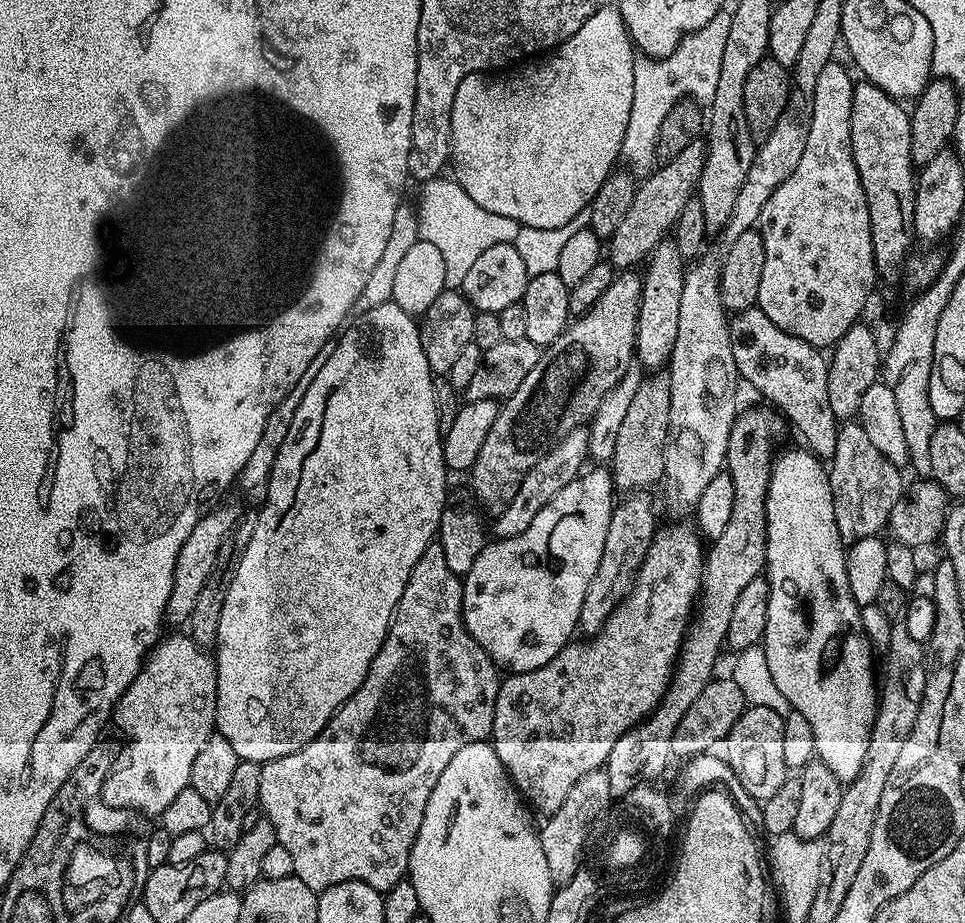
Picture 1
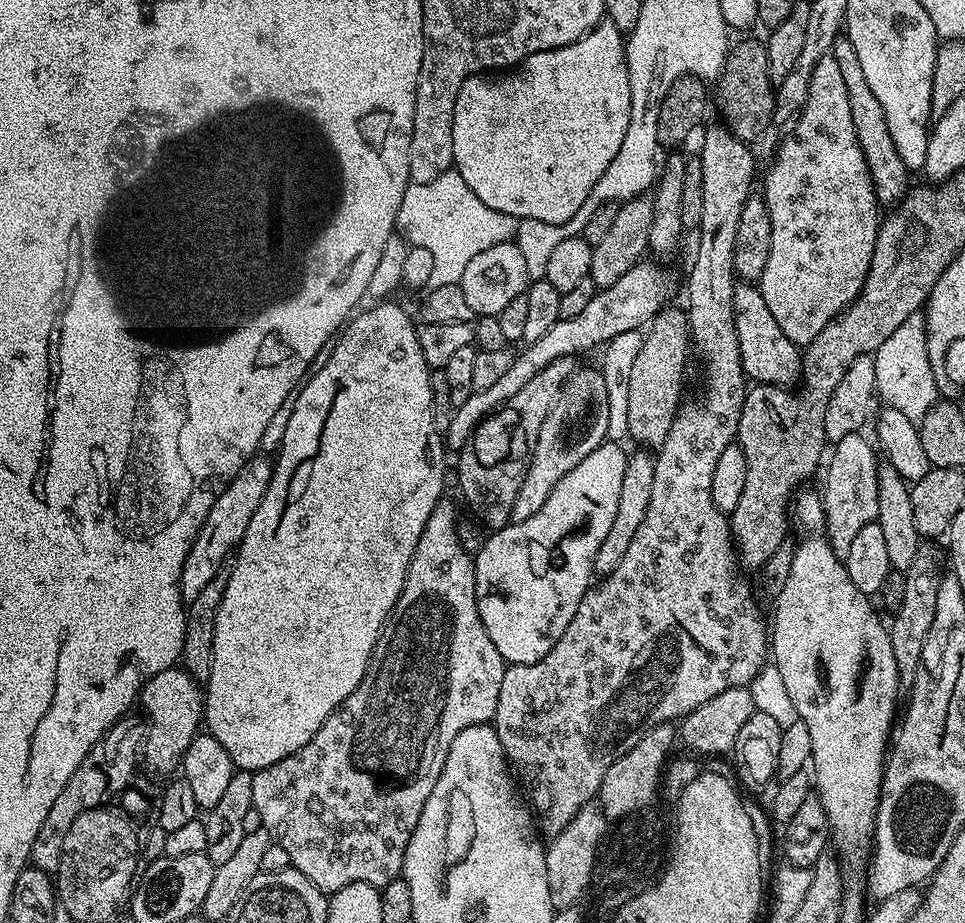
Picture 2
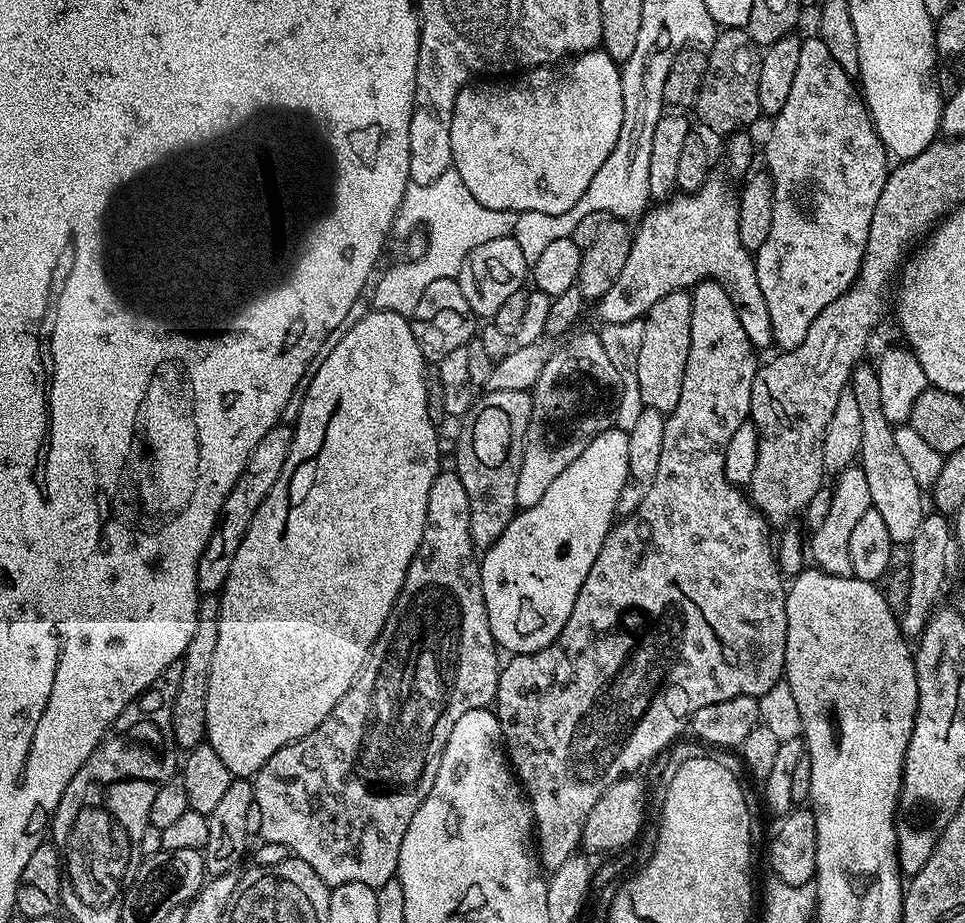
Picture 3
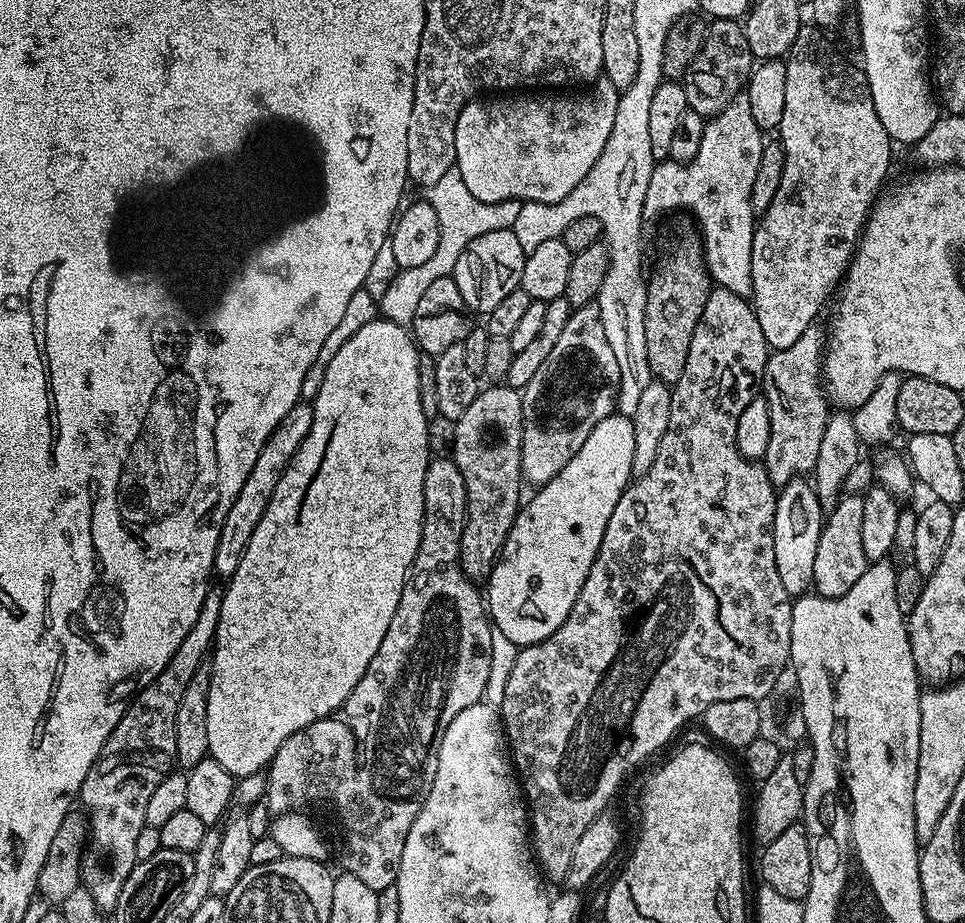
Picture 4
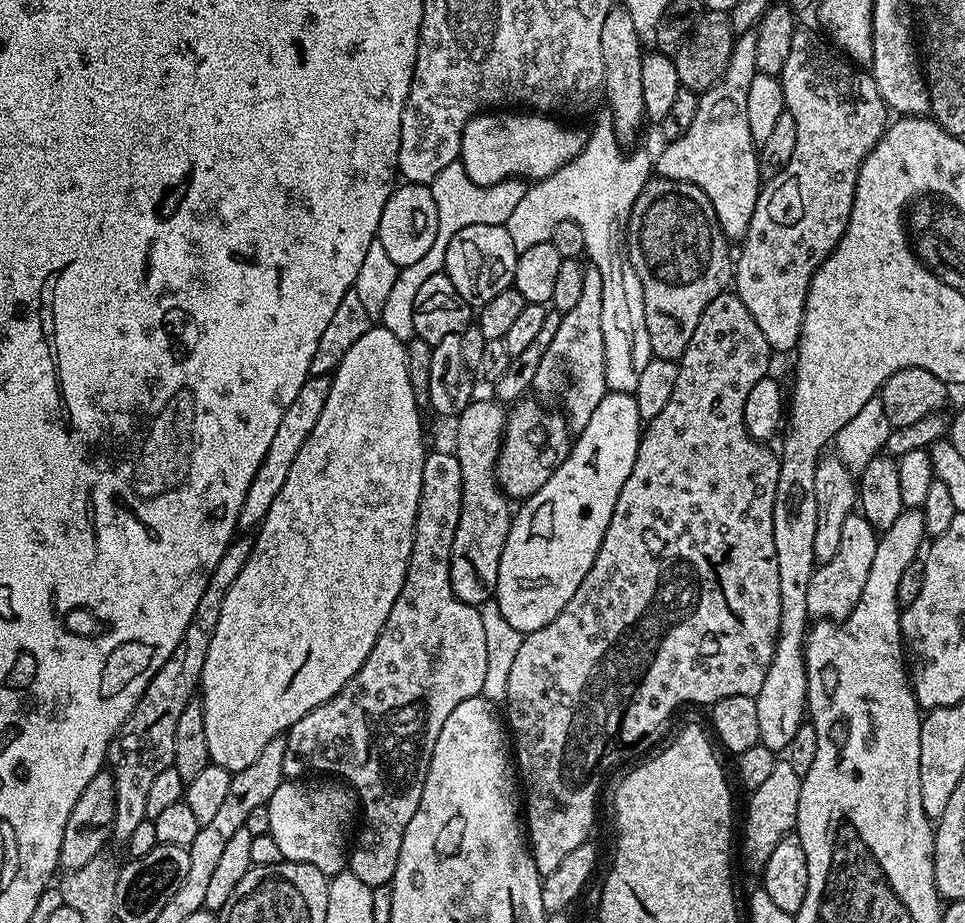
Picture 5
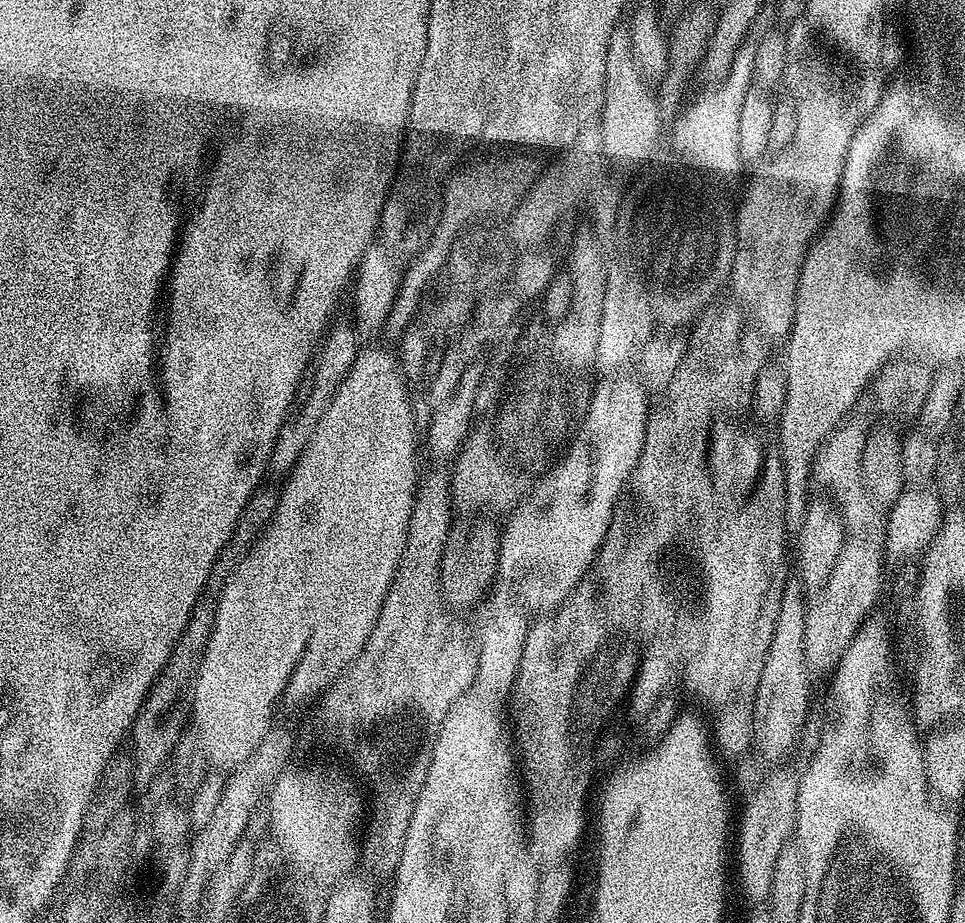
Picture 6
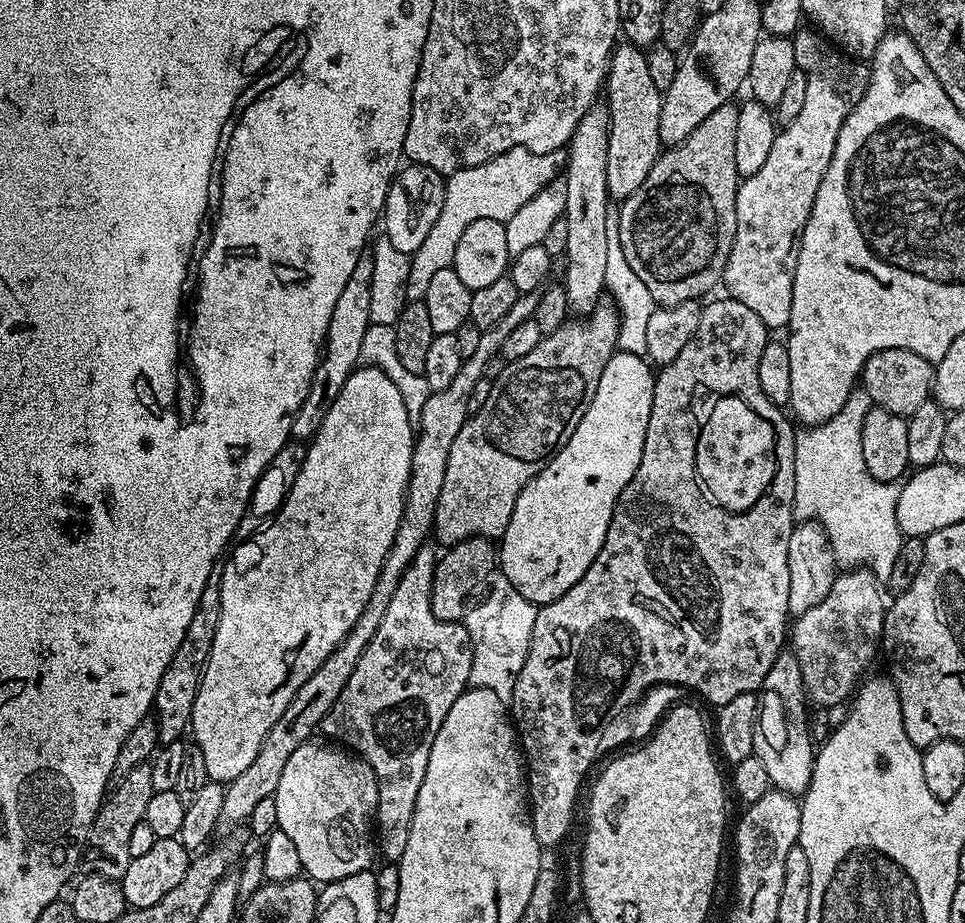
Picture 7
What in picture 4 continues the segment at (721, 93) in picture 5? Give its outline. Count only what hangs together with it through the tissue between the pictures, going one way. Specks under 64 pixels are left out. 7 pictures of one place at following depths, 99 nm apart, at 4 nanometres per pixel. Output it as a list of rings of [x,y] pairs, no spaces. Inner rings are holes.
[[[741,94],[733,98],[718,115],[707,117],[702,130],[702,143],[691,162],[679,164],[669,159],[659,161],[650,174],[650,186],[646,186],[645,221],[652,222],[675,208],[689,208],[696,215],[695,223],[704,250],[704,264],[708,267],[713,285],[745,298],[752,295],[750,254],[758,223],[757,215],[750,206],[750,190],[754,190],[754,178],[758,178],[758,162],[762,162],[765,143],[765,133],[760,131],[758,122],[754,122],[747,95]]]

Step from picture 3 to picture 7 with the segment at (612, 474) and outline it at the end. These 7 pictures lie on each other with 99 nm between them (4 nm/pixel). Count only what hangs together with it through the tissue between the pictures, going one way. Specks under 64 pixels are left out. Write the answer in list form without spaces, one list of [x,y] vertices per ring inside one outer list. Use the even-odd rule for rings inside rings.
[[[619,350],[613,352],[610,362],[606,362],[606,370],[602,370],[602,378],[598,378],[598,390],[586,414],[582,414],[582,422],[578,422],[574,434],[570,434],[566,446],[562,446],[562,450],[558,450],[554,459],[524,487],[522,494],[518,494],[518,502],[514,502],[514,514],[510,514],[510,526],[506,526],[504,535],[498,540],[498,568],[514,586],[514,590],[518,590],[518,594],[522,594],[522,598],[526,598],[531,604],[543,606],[562,598],[562,594],[566,594],[566,590],[570,590],[570,586],[574,586],[574,582],[578,582],[578,578],[582,578],[582,574],[590,570],[590,562],[598,558],[598,550],[602,550],[602,542],[606,542],[606,530],[610,526],[614,506],[622,490],[626,490],[626,482],[634,478],[634,470],[638,470],[638,462],[642,462],[642,446],[646,442],[646,426],[650,423],[650,406],[654,402],[655,381],[653,365],[641,353]]]

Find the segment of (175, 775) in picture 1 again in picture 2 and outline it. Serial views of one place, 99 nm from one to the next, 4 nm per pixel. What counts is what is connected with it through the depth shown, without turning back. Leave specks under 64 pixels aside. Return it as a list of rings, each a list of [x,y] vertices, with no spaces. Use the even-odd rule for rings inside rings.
[[[173,666],[154,674],[140,689],[139,703],[144,703],[148,715],[146,739],[142,745],[142,760],[156,772],[177,771],[186,746],[198,735],[204,715],[204,692],[197,680],[183,667]]]

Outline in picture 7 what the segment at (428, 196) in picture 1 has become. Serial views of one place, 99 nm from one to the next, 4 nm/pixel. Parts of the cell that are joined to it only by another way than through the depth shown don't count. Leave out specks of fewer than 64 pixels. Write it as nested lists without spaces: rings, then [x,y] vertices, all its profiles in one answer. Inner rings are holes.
[[[511,148],[490,162],[482,162],[482,166],[463,168],[447,177],[445,186],[445,201],[442,210],[431,227],[430,234],[423,239],[422,246],[411,255],[409,280],[406,281],[405,294],[408,300],[423,300],[426,289],[432,279],[441,270],[452,267],[454,250],[458,246],[458,238],[470,226],[470,222],[478,222],[478,218],[505,221],[514,218],[534,194],[553,183],[563,173],[566,167],[566,152],[559,148],[546,154],[534,154],[534,150]]]

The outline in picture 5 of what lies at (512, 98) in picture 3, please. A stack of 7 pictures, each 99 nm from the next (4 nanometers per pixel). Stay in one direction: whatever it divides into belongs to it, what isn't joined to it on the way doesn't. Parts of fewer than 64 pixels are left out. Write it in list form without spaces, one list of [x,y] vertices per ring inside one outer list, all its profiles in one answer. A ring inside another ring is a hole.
[[[492,110],[487,114],[474,116],[464,127],[459,161],[470,179],[483,188],[513,178],[525,182],[544,180],[559,170],[563,164],[573,160],[586,143],[585,133],[575,132],[574,129],[567,128],[556,120],[559,119],[548,114],[537,114],[531,110]]]

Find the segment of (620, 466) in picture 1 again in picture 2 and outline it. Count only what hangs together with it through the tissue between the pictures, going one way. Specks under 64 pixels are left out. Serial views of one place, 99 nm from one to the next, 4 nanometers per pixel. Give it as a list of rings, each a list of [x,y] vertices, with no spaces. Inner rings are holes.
[[[665,306],[660,309],[660,313],[652,319],[652,323],[647,325],[646,331],[643,333],[644,341],[642,342],[642,350],[638,350],[638,355],[634,357],[634,367],[630,370],[630,398],[626,405],[626,422],[628,423],[628,435],[634,441],[637,440],[637,445],[647,446],[649,449],[659,449],[661,442],[666,438],[666,434],[670,434],[670,426],[674,422],[676,413],[682,407],[682,399],[680,395],[684,392],[684,367],[688,364],[688,348],[690,352],[690,333],[688,330],[688,314],[683,307],[672,308],[673,306]]]

